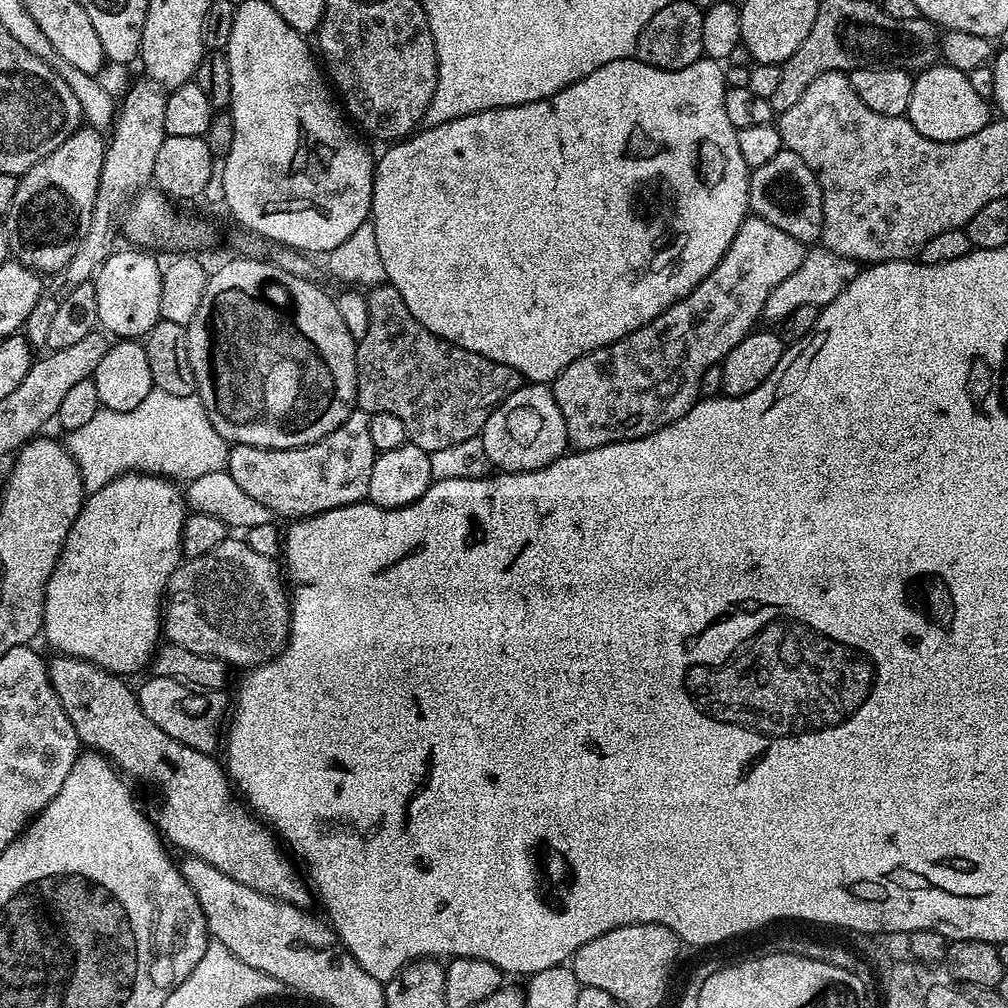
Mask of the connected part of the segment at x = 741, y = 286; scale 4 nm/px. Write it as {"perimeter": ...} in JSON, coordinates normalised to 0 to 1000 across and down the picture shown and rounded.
{"perimeter":[[[739,214],[736,224],[732,224],[732,232],[728,232],[728,240],[724,240],[712,264],[708,264],[704,273],[684,294],[653,312],[653,315],[641,323],[621,331],[621,335],[565,359],[565,363],[547,378],[548,394],[558,407],[564,441],[580,448],[618,437],[632,437],[677,415],[677,411],[692,399],[696,371],[700,371],[705,361],[714,361],[718,353],[751,324],[750,316],[753,318],[758,313],[760,296],[764,296],[772,280],[784,276],[784,272],[796,264],[799,249],[800,244],[795,238],[784,236],[784,232],[772,228],[772,224],[764,224],[764,220],[755,214]]]}

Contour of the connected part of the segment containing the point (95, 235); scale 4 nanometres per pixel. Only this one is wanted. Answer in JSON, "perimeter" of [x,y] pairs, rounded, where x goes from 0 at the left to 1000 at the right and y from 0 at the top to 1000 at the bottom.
{"perimeter":[[[150,81],[143,83],[132,82],[122,92],[117,103],[114,120],[109,128],[103,148],[101,173],[97,192],[91,209],[89,228],[85,228],[85,236],[79,241],[77,252],[65,260],[62,268],[51,271],[52,278],[40,287],[38,300],[34,300],[34,308],[30,308],[30,315],[26,315],[22,331],[33,346],[44,347],[48,345],[50,335],[50,322],[56,314],[62,300],[65,300],[65,292],[73,288],[73,284],[86,282],[94,275],[98,265],[105,255],[110,254],[116,245],[117,227],[126,205],[135,197],[135,191],[151,183],[153,173],[153,156],[157,153],[165,134],[163,129],[163,100],[164,92]]]}

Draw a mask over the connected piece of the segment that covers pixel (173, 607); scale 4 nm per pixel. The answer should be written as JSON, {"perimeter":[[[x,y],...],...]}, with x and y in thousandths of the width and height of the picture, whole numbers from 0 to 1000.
{"perimeter":[[[227,534],[220,537],[216,542],[212,542],[212,546],[208,546],[208,550],[200,550],[191,556],[184,555],[173,565],[173,569],[167,575],[165,584],[165,598],[161,603],[161,631],[168,639],[176,639],[177,641],[185,641],[185,645],[192,645],[192,649],[200,649],[201,651],[211,651],[217,655],[221,655],[227,661],[239,659],[242,665],[249,665],[255,659],[263,659],[277,651],[286,641],[286,626],[290,624],[290,604],[288,602],[288,587],[284,582],[283,576],[280,574],[280,563],[271,553],[264,550],[255,550],[253,546],[248,546],[246,539],[241,534]]]}

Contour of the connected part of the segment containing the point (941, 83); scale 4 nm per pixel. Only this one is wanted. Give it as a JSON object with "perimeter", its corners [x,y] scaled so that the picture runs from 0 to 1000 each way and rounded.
{"perimeter":[[[930,62],[908,72],[899,117],[905,122],[907,129],[911,129],[911,133],[919,137],[927,137],[931,141],[946,141],[954,137],[962,137],[962,133],[970,133],[970,129],[974,129],[974,125],[978,125],[982,118],[980,107],[982,111],[982,103],[978,96],[966,90],[966,85],[962,85],[960,72],[943,67],[938,63]]]}

